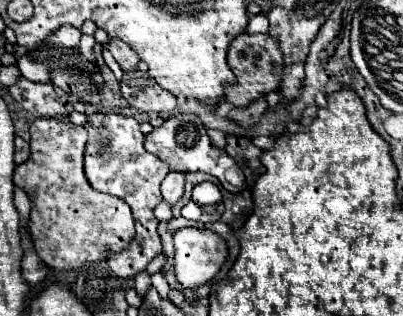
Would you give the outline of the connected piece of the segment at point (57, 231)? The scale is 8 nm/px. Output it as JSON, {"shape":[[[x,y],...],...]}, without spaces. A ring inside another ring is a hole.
{"shape":[[[36,118],[30,126],[30,158],[18,166],[18,186],[28,192],[32,198],[30,212],[30,232],[34,240],[34,250],[40,260],[58,272],[64,270],[80,270],[88,264],[100,262],[108,252],[124,250],[134,236],[134,220],[128,204],[120,198],[100,194],[92,190],[84,176],[84,146],[86,146],[86,130],[82,126],[74,126],[70,120],[62,118]]]}

